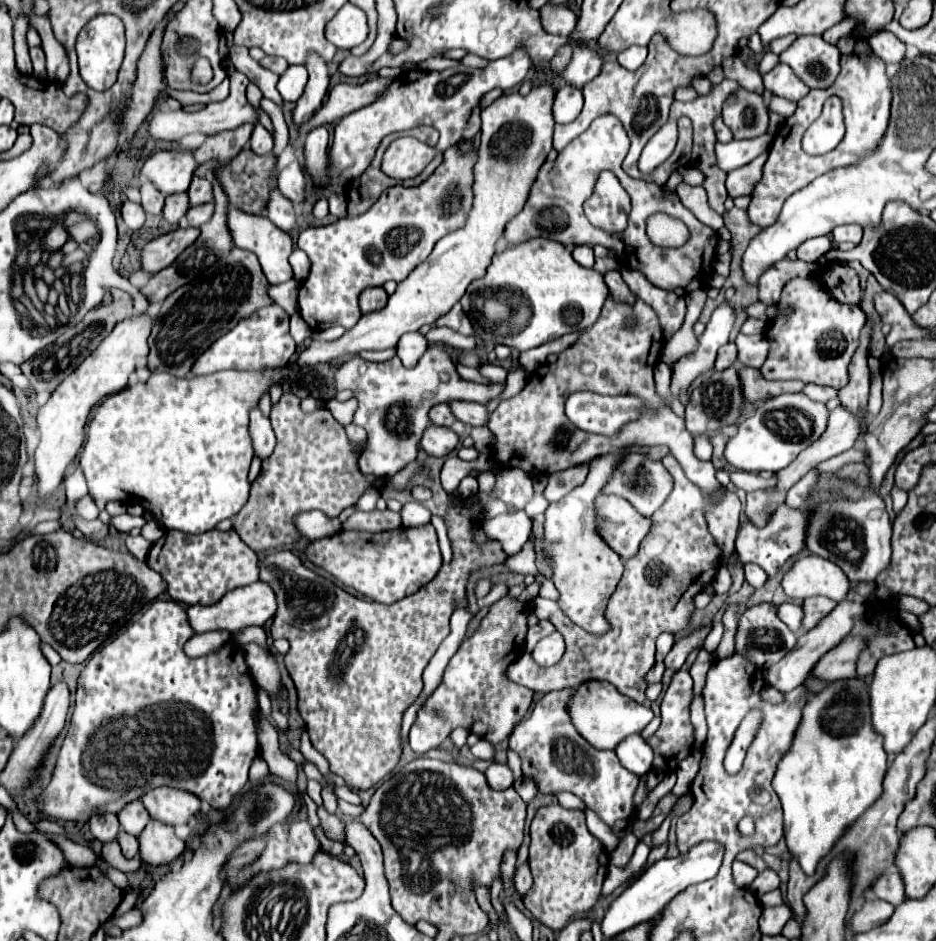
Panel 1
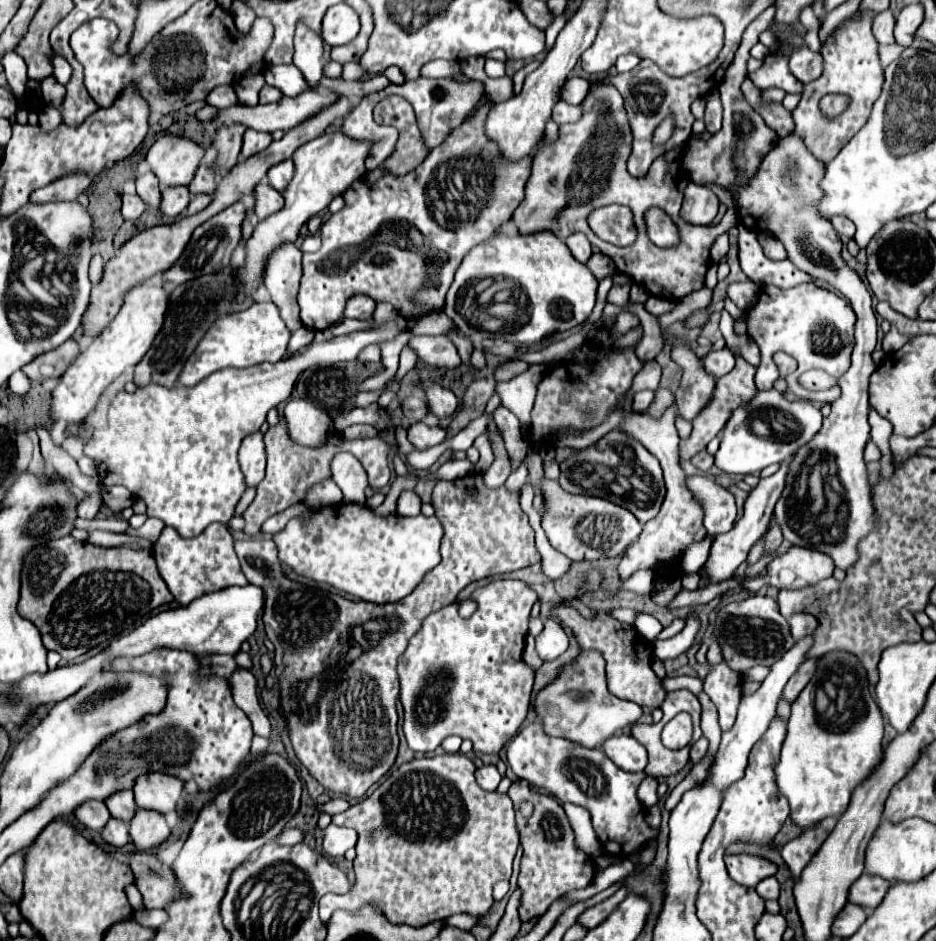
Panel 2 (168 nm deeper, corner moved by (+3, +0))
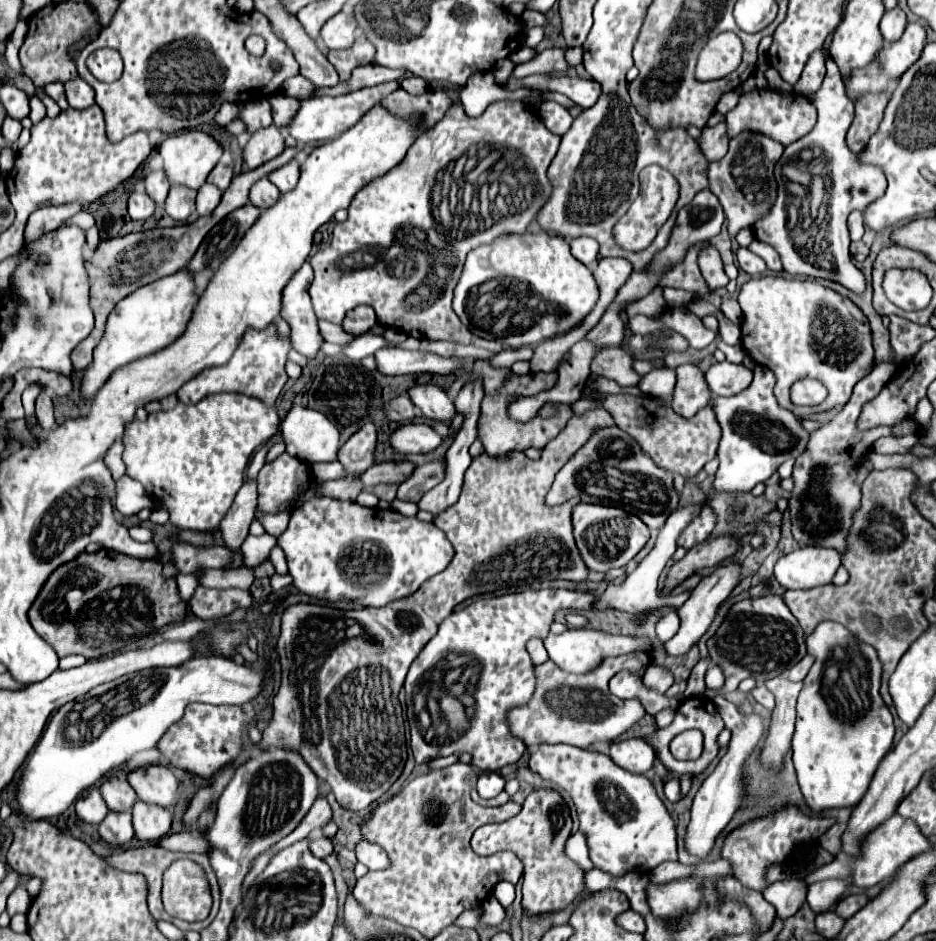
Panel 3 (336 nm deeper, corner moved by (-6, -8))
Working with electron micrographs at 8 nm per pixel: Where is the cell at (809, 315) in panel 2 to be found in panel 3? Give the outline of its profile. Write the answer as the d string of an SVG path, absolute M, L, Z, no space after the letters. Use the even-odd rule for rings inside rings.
M756 277L750 279L748 283L742 285L738 293L738 303L742 307L742 347L744 351L758 363L768 367L776 375L776 385L774 385L774 397L784 409L792 409L796 417L804 417L810 413L822 413L830 411L838 405L844 405L850 395L854 385L870 371L872 361L874 361L874 347L872 347L872 333L870 325L864 317L864 313L850 301L844 299L842 295L834 293L832 289L824 289L818 283L812 281L788 281L782 277ZM812 377L818 379L826 385L828 397L822 405L816 407L800 407L794 405L790 399L790 387L798 379Z

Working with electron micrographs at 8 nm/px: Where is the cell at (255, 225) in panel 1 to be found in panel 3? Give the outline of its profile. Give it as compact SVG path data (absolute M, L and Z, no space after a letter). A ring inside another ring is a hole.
M306 261L284 287L280 317L290 325L292 347L302 355L316 357L320 343L324 339L318 333L318 321L308 297L310 281L312 281L312 267Z

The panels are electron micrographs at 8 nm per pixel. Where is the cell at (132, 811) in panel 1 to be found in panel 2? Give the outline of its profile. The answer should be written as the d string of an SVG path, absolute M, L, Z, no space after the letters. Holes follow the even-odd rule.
M123 789L113 793L111 797L105 799L105 805L109 809L109 813L113 817L119 817L121 821L129 823L133 813L135 813L135 801L133 801L133 791L131 789Z

